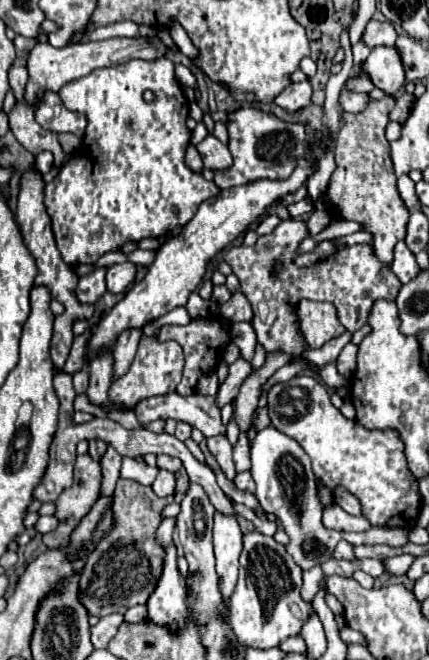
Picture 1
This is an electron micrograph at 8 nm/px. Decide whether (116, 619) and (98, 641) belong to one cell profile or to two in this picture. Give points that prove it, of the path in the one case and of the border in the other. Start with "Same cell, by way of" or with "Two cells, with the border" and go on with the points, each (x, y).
Same cell, by way of (94, 638)

